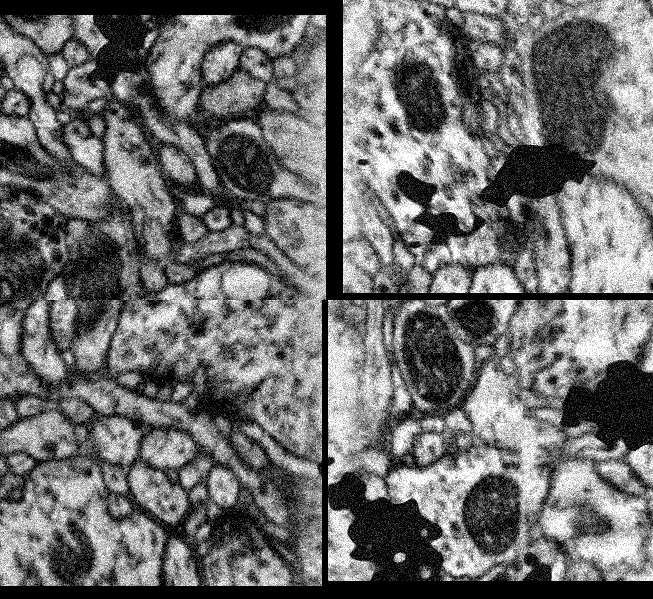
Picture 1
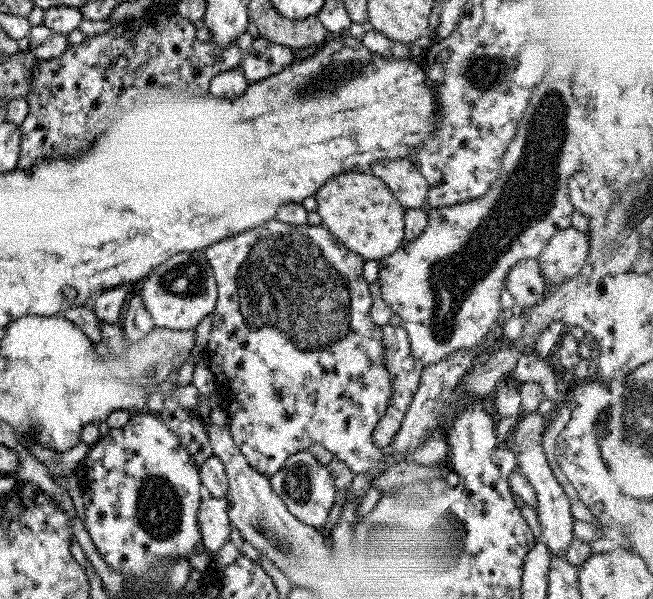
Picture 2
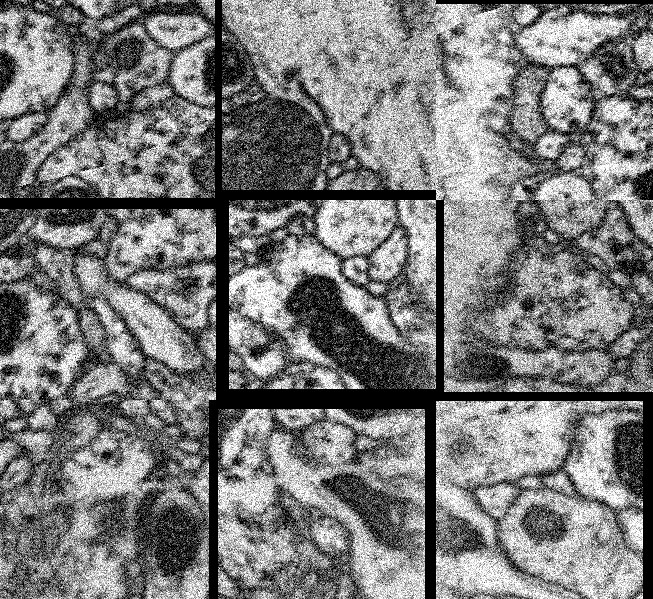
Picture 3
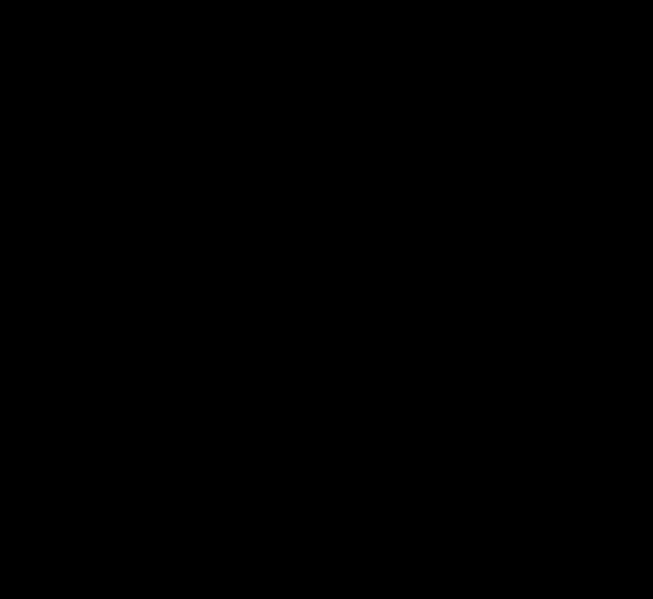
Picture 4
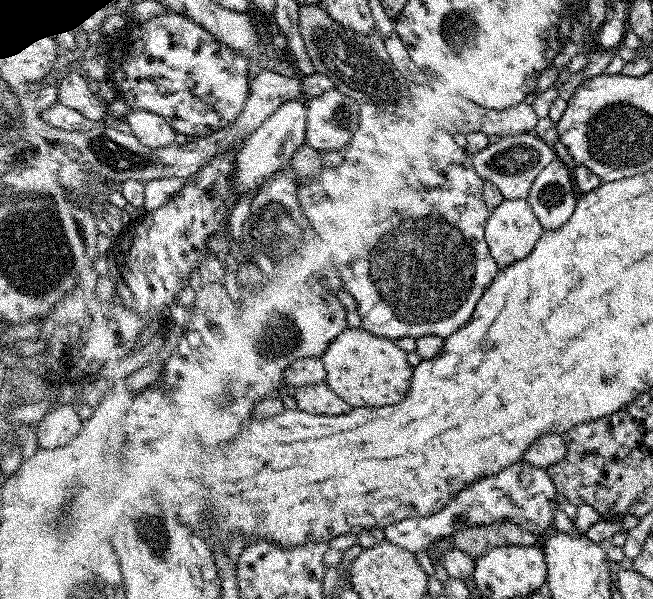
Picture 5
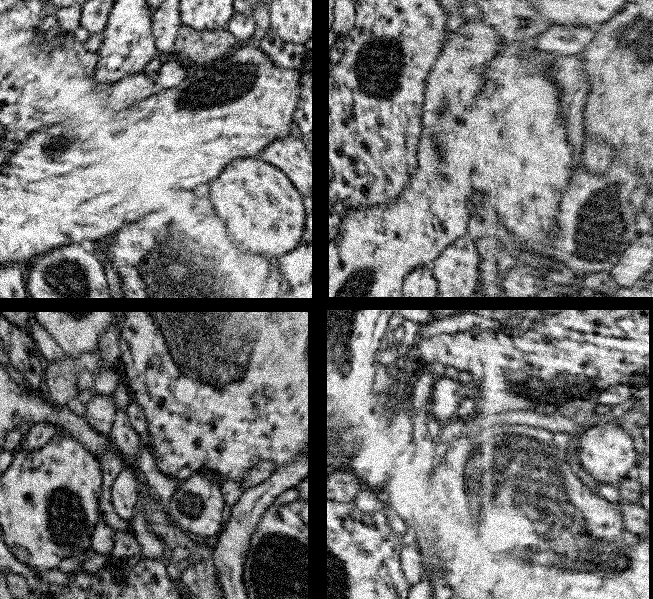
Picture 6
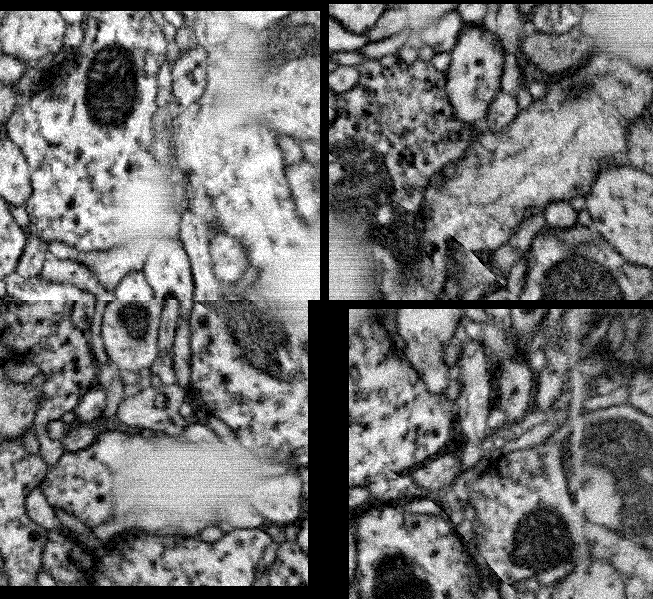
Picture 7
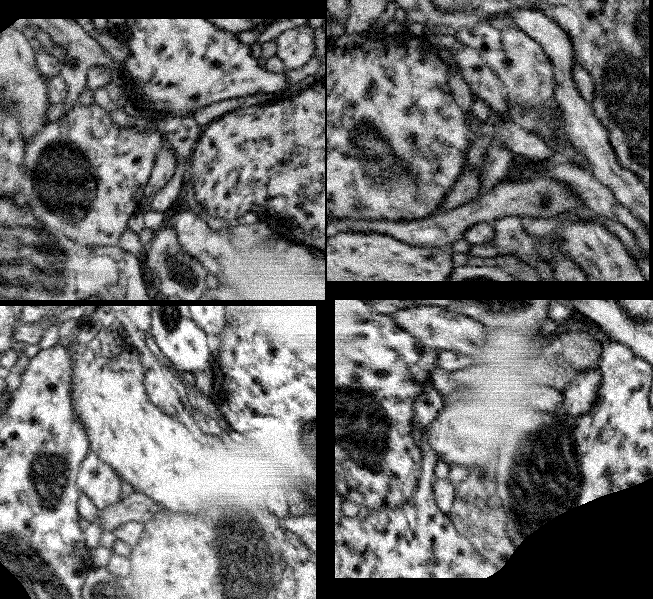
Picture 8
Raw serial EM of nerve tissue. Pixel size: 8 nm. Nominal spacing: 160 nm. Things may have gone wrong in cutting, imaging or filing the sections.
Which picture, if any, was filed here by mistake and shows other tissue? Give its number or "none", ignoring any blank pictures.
none

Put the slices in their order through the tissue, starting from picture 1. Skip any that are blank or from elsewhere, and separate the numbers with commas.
1, 8, 7, 6, 2, 3, 5

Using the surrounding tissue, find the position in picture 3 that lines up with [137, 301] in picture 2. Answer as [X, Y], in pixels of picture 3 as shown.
[190, 23]

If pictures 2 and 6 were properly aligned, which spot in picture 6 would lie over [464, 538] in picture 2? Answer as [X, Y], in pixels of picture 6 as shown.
[350, 590]

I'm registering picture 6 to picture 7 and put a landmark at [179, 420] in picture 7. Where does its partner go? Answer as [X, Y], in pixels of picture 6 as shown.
[119, 423]

